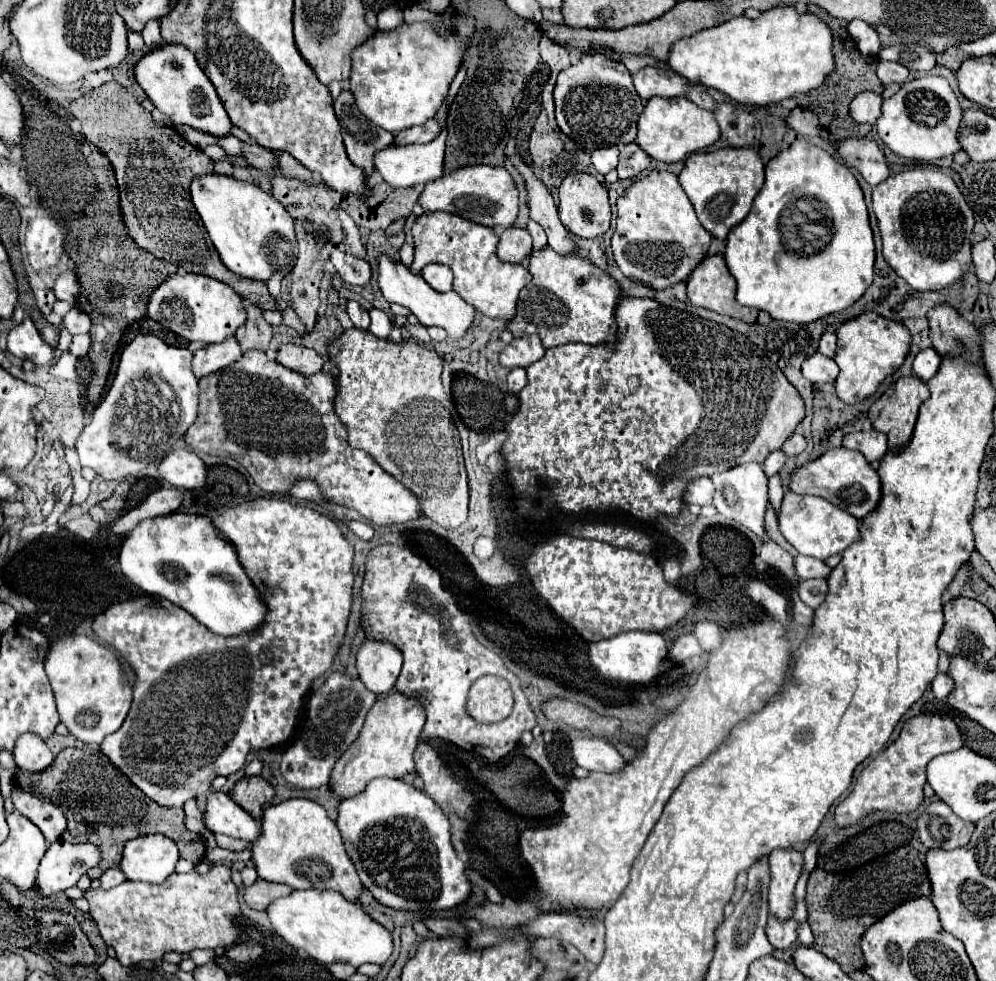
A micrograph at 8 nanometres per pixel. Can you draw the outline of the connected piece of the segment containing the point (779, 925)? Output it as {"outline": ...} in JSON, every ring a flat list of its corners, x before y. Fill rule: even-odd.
{"outline":[[768,918,766,924,766,936,774,948,790,948,794,946,798,934,796,934,796,922,792,920,778,920,778,918]]}

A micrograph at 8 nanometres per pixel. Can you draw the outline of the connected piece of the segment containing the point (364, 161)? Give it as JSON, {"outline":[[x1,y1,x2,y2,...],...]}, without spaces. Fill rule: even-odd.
{"outline":[[344,90,334,100,336,118,342,126,344,146,348,152,348,158,354,166,362,168,366,176,370,176,374,168,374,154,392,142,392,134,386,130,380,130,376,124,372,124,366,116,360,114,360,110,354,104,352,92]]}

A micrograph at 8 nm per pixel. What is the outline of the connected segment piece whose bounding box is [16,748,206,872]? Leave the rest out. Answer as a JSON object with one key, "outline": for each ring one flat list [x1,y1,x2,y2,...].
{"outline":[[66,748,42,772,30,774,28,770,18,768,16,784,24,792,32,792,38,798,50,800,64,812,68,820,64,840,96,842,100,846,104,854,104,860,100,862,100,872,118,866,122,860,124,844,144,834,164,834,172,838,180,848,180,858,184,860,198,864,204,858,206,848,202,836,190,832,184,826,184,810,162,808,152,802,98,748]]}

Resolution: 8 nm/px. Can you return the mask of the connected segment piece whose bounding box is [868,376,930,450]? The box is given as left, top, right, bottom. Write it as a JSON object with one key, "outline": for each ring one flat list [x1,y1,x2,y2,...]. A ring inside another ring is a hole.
{"outline":[[906,376,906,378,900,378,894,386,890,386,882,398,878,398,870,410,868,410,868,418,874,426,874,430,880,430,888,436,888,448,894,450,894,448,904,448,908,446,910,438,912,438,912,430,916,424,916,416,918,416,918,408,920,404,928,398,928,386,916,378,916,376]]}

